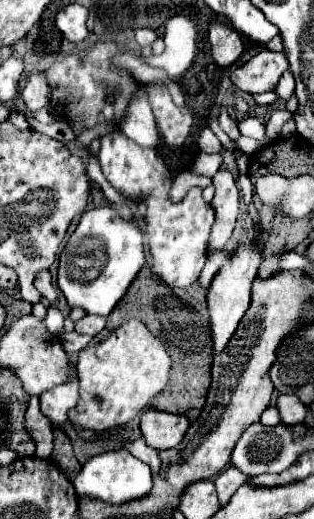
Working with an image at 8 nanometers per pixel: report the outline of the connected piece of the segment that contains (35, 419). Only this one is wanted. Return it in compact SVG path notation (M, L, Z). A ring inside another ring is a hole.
M37 396L29 398L29 406L25 412L25 428L31 432L33 440L37 442L37 458L51 458L53 452L53 434L51 434L51 420L41 414Z

